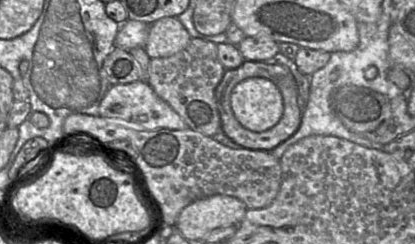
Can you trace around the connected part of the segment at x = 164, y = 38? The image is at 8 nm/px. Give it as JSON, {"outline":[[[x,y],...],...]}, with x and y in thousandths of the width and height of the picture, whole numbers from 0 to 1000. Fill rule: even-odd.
{"outline":[[[395,70],[361,98],[345,201],[364,242],[407,234],[443,201],[458,160],[429,74]]]}

